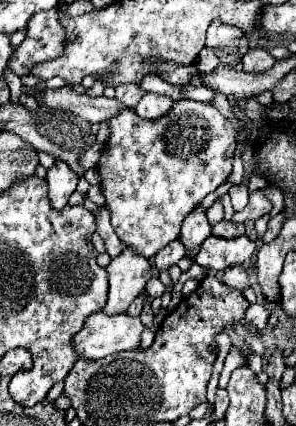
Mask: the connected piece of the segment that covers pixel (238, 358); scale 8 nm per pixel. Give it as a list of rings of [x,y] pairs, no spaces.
[[[231,346],[225,358],[224,366],[219,378],[219,387],[225,389],[228,385],[232,371],[243,365],[245,365],[245,359],[242,357],[242,354],[236,347]]]

